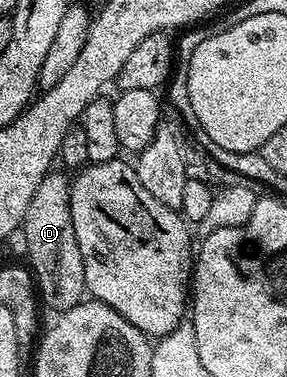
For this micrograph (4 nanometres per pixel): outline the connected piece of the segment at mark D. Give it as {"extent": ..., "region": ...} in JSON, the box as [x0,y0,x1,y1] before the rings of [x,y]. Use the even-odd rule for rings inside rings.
{"extent":[22,172,86,312],"region":[[[49,172],[38,184],[22,229],[26,236],[27,265],[34,275],[39,297],[43,305],[55,312],[74,308],[86,298],[86,272],[82,264],[82,252],[78,248],[78,236],[74,236],[74,220],[70,216],[70,178],[67,173]]]}

